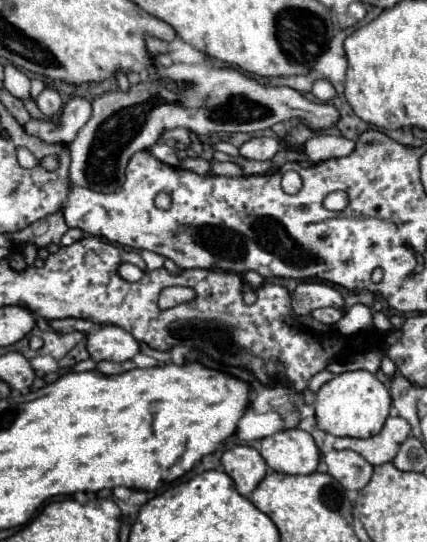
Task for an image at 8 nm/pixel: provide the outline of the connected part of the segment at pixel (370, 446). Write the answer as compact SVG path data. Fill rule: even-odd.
M387 418L383 430L371 438L337 438L335 450L355 450L359 452L369 464L379 466L387 464L399 452L399 446L411 434L411 426L405 418Z

